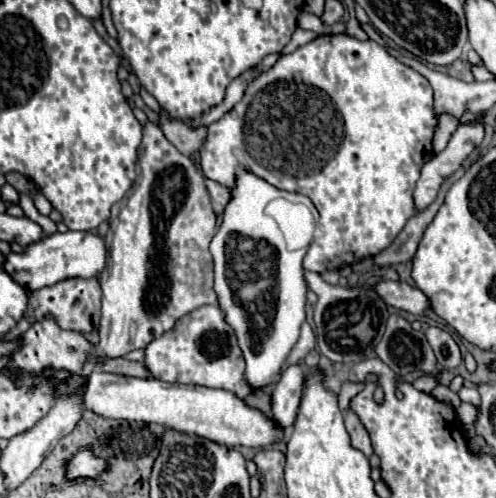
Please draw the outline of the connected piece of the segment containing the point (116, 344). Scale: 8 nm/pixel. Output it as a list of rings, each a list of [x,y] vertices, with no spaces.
[[[147,123],[143,127],[143,141],[139,145],[137,179],[127,195],[111,207],[109,231],[105,235],[107,263],[99,275],[103,289],[99,343],[79,375],[91,375],[91,371],[97,369],[99,359],[117,359],[135,349],[145,349],[147,343],[171,331],[171,327],[183,315],[195,311],[197,307],[217,303],[213,289],[213,263],[209,253],[209,243],[215,237],[215,231],[217,215],[201,171],[187,155],[179,153],[175,145],[167,141],[157,125]]]

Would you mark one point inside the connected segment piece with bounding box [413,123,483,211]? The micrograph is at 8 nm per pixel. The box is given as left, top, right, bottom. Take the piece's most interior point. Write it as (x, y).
(467, 137)

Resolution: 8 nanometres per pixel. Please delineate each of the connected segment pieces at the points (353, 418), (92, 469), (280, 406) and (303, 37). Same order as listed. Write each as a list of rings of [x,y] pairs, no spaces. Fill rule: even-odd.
[[[351,409],[345,411],[345,427],[347,427],[347,431],[349,431],[351,445],[353,445],[355,449],[363,451],[363,453],[369,457],[369,455],[373,453],[371,441],[369,441],[369,433],[367,433],[367,429],[363,427],[363,423],[359,421],[359,417],[357,417]]]
[[[81,447],[71,461],[67,463],[67,479],[77,481],[77,479],[99,479],[99,475],[107,471],[107,459],[99,457],[93,453],[93,447]]]
[[[291,365],[281,375],[271,395],[271,419],[279,429],[287,429],[295,421],[299,401],[303,395],[303,379],[305,379],[303,369],[297,365]]]
[[[297,27],[293,33],[290,42],[284,47],[281,54],[289,54],[295,51],[298,47],[312,41],[317,37],[313,31],[303,30]]]

